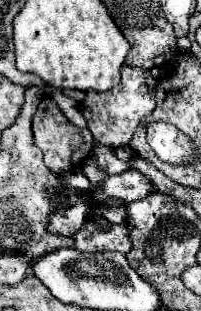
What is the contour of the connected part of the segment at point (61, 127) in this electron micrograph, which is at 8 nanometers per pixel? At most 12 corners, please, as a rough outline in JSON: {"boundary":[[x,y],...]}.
{"boundary":[[45,96],[33,118],[35,144],[51,172],[79,170],[93,136]]}

